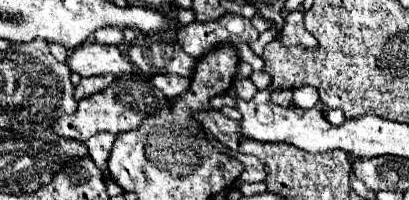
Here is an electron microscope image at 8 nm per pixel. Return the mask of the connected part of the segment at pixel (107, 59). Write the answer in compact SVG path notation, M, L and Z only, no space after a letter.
M87 42L75 48L67 58L67 66L71 68L71 72L77 72L81 76L119 76L131 72L131 62L117 46L105 46L97 42Z

